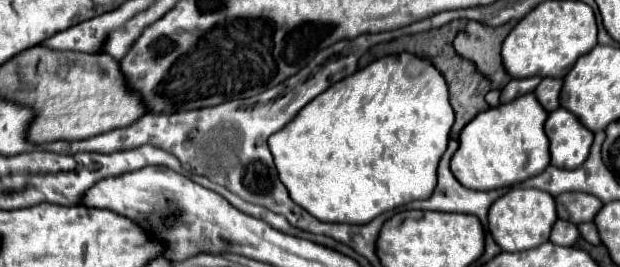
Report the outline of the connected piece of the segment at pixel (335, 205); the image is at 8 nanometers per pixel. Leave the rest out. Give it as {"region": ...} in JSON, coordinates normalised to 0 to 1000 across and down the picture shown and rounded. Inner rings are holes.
{"region":[[[640,199],[640,206],[624,206],[624,213],[615,213],[602,236],[595,236],[589,258],[556,288],[550,311],[540,311],[531,341],[521,341],[511,371],[505,371],[498,393],[492,393],[469,461],[463,461],[453,491],[447,491],[434,513],[434,558],[444,588],[444,618],[447,618],[453,685],[466,708],[469,745],[482,775],[498,790],[505,813],[511,813],[518,828],[534,828],[534,835],[585,843],[585,835],[602,828],[608,805],[631,790],[634,775],[653,768],[653,760],[669,753],[669,745],[689,745],[698,723],[698,700],[705,693],[705,610],[721,558],[724,491],[731,476],[731,408],[727,408],[724,371],[721,371],[721,311],[715,296],[715,281],[698,243],[692,243],[676,288],[656,288],[653,243],[660,236],[660,221],[663,221],[663,199]]]}

